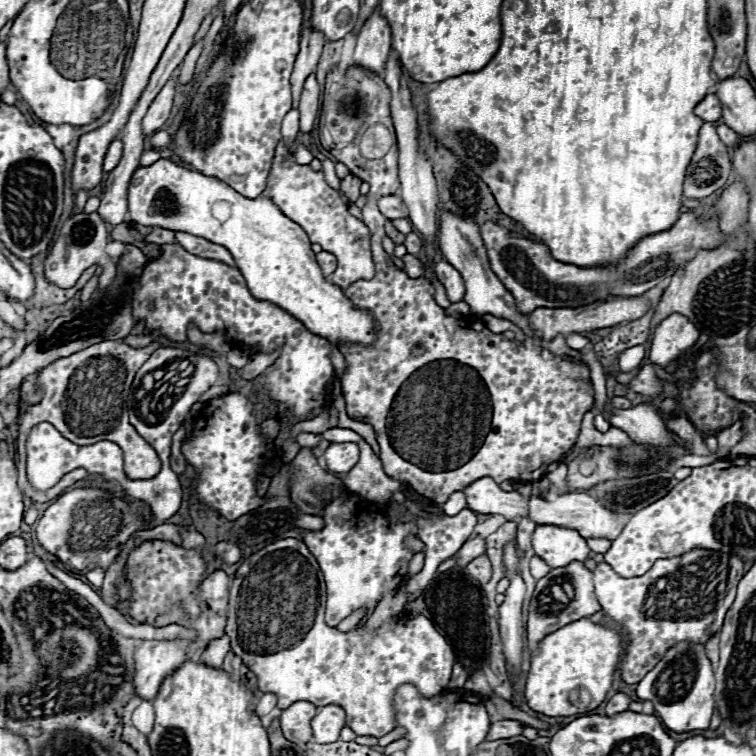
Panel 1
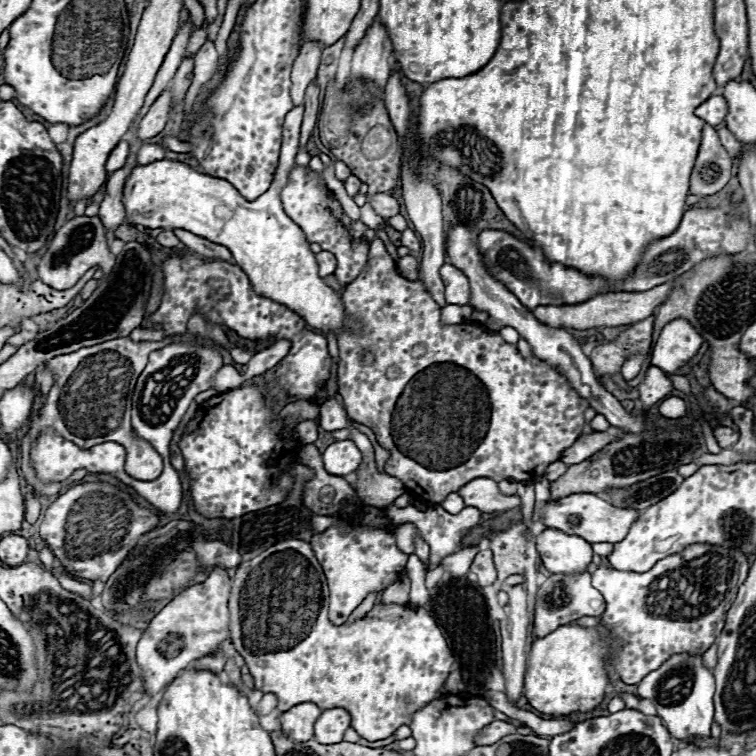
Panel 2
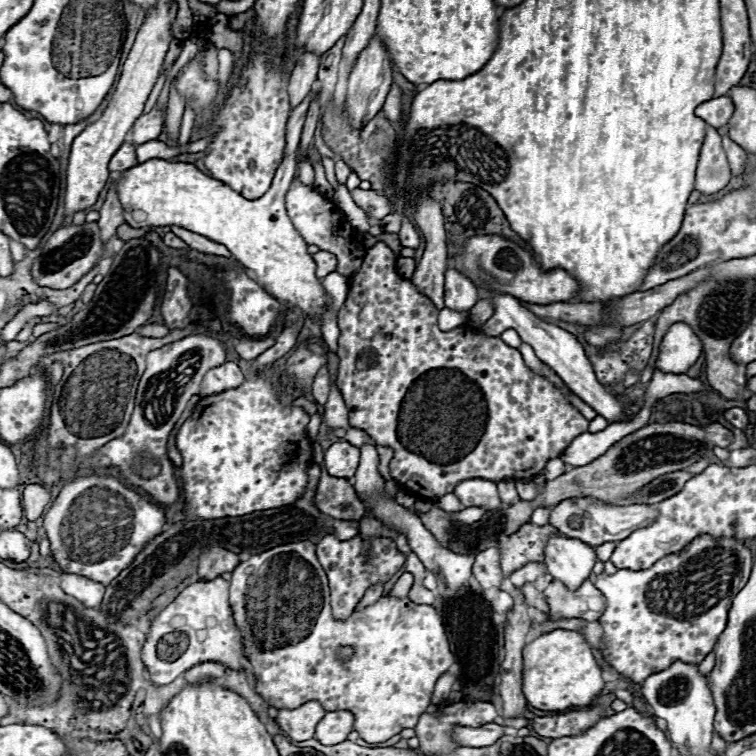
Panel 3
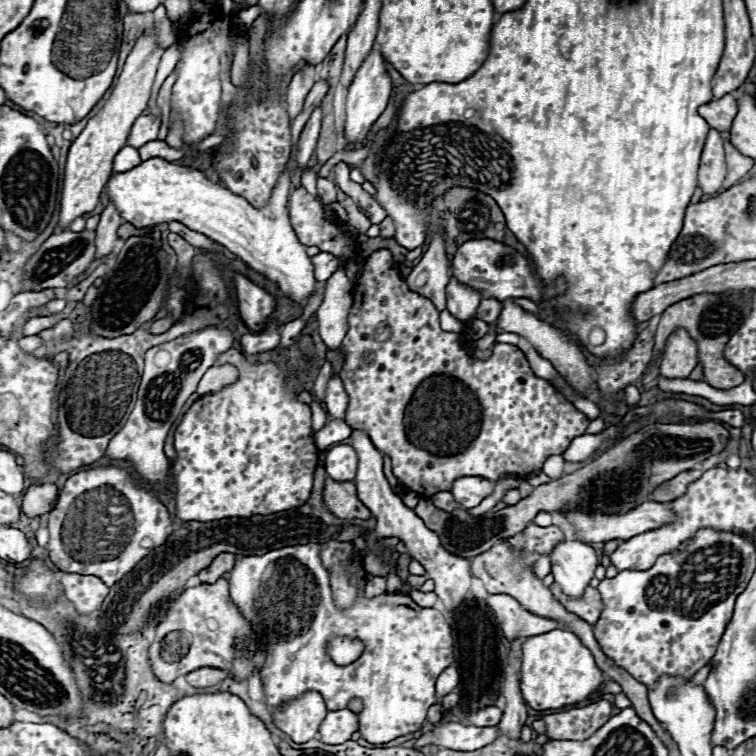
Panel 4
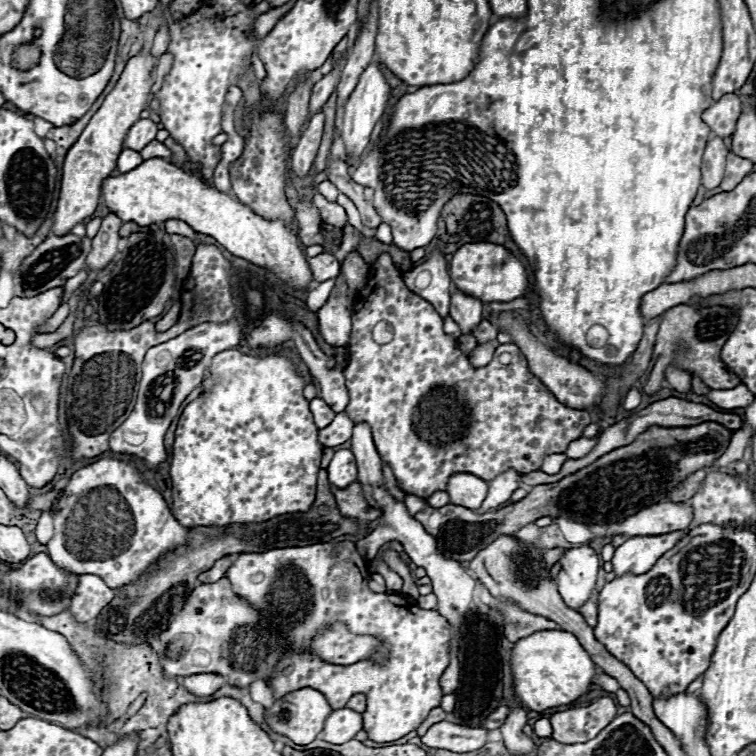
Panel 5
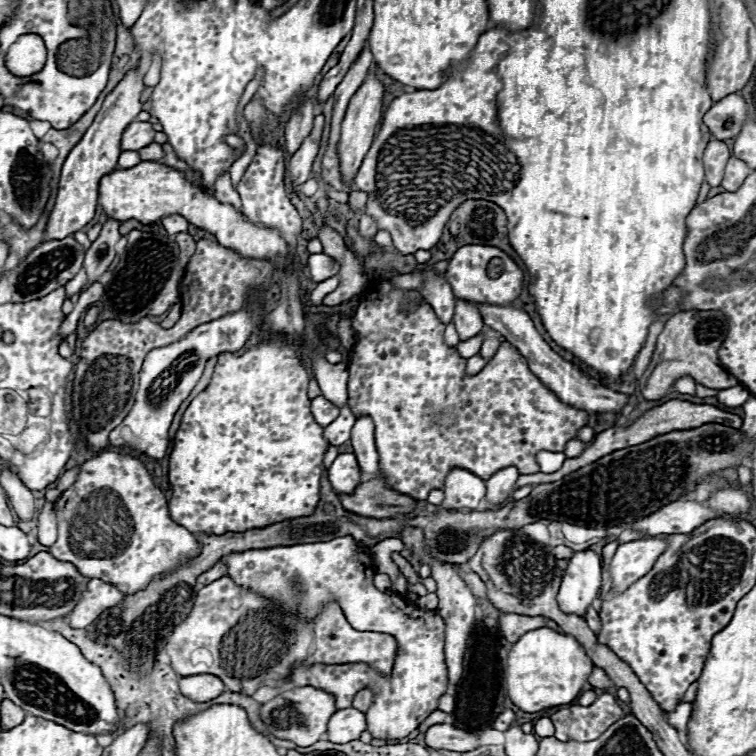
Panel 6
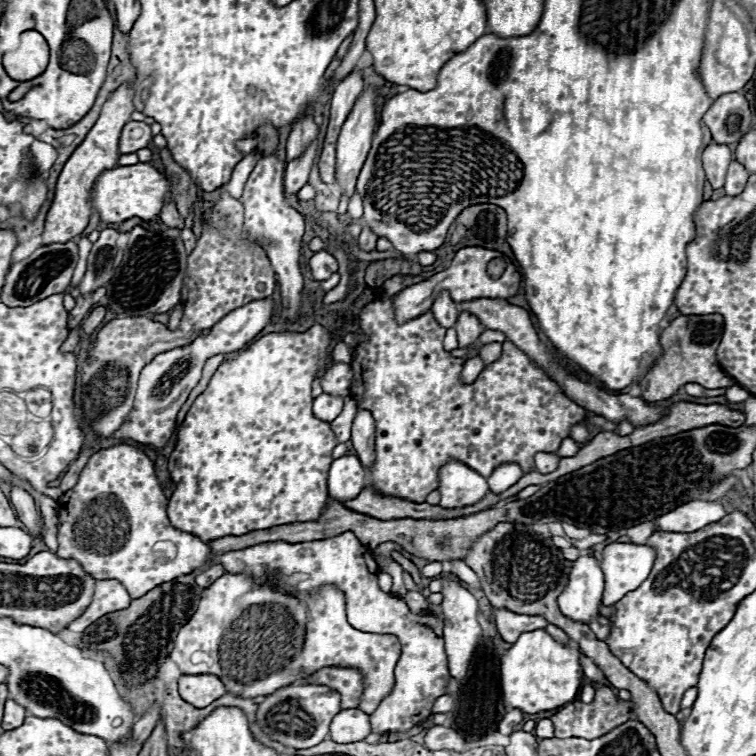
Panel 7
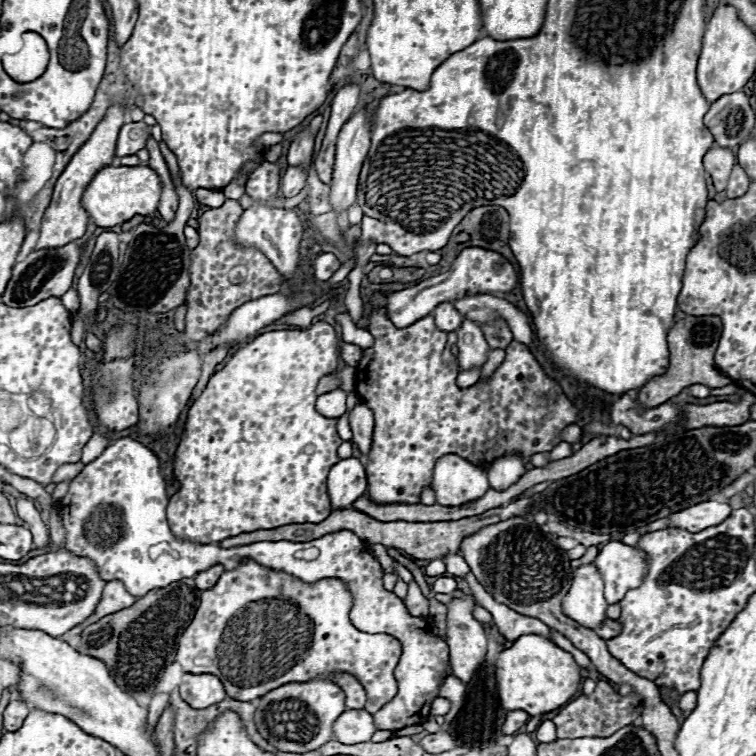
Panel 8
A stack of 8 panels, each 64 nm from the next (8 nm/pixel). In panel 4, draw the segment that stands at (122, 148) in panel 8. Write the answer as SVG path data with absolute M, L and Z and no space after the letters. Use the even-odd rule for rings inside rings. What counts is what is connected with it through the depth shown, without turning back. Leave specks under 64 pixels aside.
M148 114L148 116L136 118L136 122L132 126L132 132L128 136L128 146L140 148L142 144L146 144L150 140L156 140L158 138L158 130L160 130L160 118L158 116Z

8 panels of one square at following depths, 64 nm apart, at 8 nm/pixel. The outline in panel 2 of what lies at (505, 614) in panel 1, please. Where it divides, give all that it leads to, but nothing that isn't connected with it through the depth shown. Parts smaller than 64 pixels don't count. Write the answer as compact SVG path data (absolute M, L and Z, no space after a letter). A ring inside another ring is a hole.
M516 584L508 590L508 604L504 606L506 618L500 620L502 630L502 656L506 678L506 696L514 704L522 696L524 670L526 670L526 638L528 638L528 610L526 610L526 588Z

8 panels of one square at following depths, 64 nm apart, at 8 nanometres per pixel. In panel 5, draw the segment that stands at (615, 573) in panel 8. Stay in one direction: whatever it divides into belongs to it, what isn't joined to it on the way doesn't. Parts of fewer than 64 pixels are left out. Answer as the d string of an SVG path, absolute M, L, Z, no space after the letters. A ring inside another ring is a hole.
M674 530L668 534L654 534L654 536L636 536L628 538L624 544L620 544L614 550L612 566L616 576L622 576L626 572L632 574L644 574L648 572L656 560L672 550L678 540L682 540L688 534L688 530Z

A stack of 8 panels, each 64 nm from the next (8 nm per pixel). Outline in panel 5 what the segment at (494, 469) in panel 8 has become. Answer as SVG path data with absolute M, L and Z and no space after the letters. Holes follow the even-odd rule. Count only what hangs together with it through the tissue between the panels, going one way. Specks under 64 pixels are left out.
M506 470L504 474L496 476L488 486L488 496L486 500L482 502L482 506L476 510L478 514L484 514L484 510L492 510L504 502L510 500L510 494L518 488L518 478L520 474L514 472L514 470Z

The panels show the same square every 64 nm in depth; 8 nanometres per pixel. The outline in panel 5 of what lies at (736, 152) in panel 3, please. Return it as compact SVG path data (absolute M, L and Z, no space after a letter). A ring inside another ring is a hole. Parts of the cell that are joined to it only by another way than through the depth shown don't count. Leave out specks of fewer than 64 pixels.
M732 150L728 152L728 158L726 158L726 176L720 184L722 190L732 190L736 184L742 182L744 176L748 176L752 170L752 162L748 162L746 158L740 158L738 154L734 154Z

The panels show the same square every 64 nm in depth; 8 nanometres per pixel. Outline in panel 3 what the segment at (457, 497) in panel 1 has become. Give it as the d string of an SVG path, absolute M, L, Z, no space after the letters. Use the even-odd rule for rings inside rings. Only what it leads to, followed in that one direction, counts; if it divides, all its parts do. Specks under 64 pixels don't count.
M450 492L450 494L444 494L440 500L436 500L436 504L444 510L444 512L460 512L464 506L462 502Z

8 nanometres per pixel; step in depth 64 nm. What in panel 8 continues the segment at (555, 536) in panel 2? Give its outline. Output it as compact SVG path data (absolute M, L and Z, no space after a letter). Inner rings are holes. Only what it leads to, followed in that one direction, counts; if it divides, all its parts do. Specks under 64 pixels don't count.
M582 564L574 570L574 580L568 594L562 600L562 612L580 622L586 628L600 626L606 616L606 600L604 600L604 580L596 566Z

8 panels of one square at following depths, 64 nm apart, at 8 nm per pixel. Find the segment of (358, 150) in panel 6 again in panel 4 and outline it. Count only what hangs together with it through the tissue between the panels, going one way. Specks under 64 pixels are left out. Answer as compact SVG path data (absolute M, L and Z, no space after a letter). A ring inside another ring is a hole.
M374 44L370 54L364 58L360 70L354 74L354 80L348 88L348 100L346 100L346 138L350 142L362 142L370 130L370 126L376 122L376 118L384 112L388 98L392 92L392 80L386 70L386 60L380 54L380 46Z

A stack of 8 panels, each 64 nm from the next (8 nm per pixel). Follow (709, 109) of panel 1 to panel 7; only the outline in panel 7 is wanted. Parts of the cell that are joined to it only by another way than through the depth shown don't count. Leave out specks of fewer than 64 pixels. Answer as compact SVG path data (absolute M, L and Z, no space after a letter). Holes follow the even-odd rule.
M738 92L720 96L704 114L704 124L710 128L716 142L738 142L750 128L748 100Z

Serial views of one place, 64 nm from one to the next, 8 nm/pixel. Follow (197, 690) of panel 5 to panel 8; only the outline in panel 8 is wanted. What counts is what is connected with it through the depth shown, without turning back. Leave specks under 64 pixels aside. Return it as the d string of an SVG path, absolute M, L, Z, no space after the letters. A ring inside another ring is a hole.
M184 674L180 684L180 696L192 708L204 708L224 700L226 690L214 674Z

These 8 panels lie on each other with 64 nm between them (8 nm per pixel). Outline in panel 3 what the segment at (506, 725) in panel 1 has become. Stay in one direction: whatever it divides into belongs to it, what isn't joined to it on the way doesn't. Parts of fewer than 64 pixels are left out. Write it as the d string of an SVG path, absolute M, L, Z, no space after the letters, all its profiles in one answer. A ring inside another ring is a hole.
M484 724L480 728L454 728L454 740L460 746L470 746L470 748L482 748L482 746L492 746L500 736L506 734L506 726L502 724Z

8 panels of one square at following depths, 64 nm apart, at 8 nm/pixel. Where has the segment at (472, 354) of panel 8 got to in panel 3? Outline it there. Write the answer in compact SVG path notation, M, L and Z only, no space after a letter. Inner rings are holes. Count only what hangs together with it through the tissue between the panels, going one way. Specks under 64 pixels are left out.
M454 268L446 270L446 306L452 310L466 312L478 302L478 292L472 280Z

